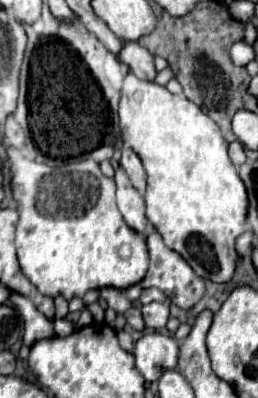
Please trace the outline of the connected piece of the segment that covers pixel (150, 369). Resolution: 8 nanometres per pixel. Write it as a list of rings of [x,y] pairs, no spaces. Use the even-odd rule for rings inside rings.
[[[147,333],[135,343],[135,365],[145,381],[157,381],[165,371],[175,369],[179,345],[173,337]]]

